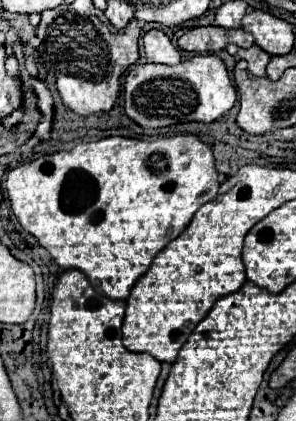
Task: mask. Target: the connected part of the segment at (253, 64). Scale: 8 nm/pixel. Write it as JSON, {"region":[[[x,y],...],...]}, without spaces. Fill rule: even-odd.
{"region":[[[252,45],[250,49],[238,49],[238,59],[244,59],[248,63],[248,71],[254,73],[256,77],[266,75],[266,65],[270,61],[270,55],[262,51],[258,45]]]}

